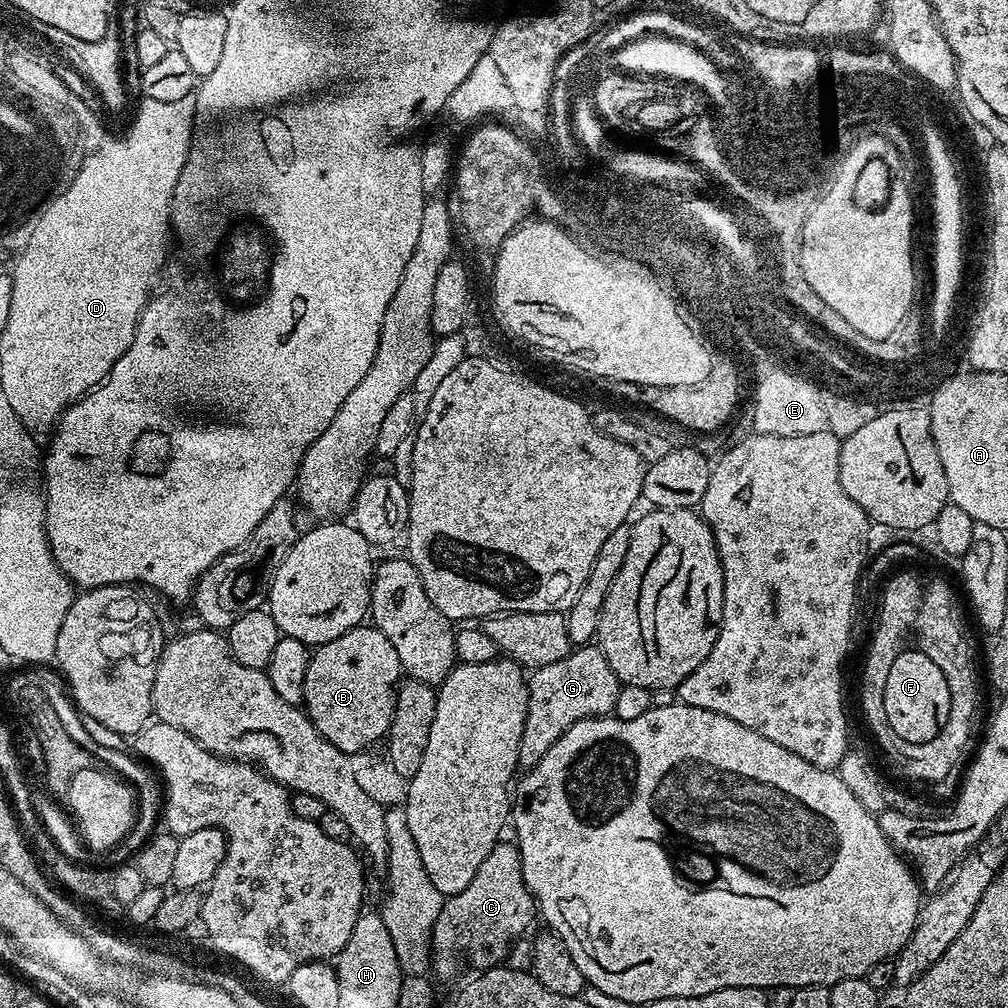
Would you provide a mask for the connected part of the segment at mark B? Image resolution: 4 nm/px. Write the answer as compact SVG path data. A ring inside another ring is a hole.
M357 626L330 642L319 645L308 657L302 707L320 731L322 738L334 742L338 750L349 754L371 749L375 740L383 741L396 709L396 690L402 680L398 653L390 646L390 638L375 626Z

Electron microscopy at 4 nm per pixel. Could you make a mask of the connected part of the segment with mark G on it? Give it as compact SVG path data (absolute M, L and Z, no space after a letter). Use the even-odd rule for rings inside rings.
M596 646L573 647L566 658L535 669L527 681L528 709L522 726L519 762L519 767L524 770L533 768L542 754L551 752L574 722L609 715L614 702L618 702L618 690L622 686L614 670L610 670L610 662L606 662Z

